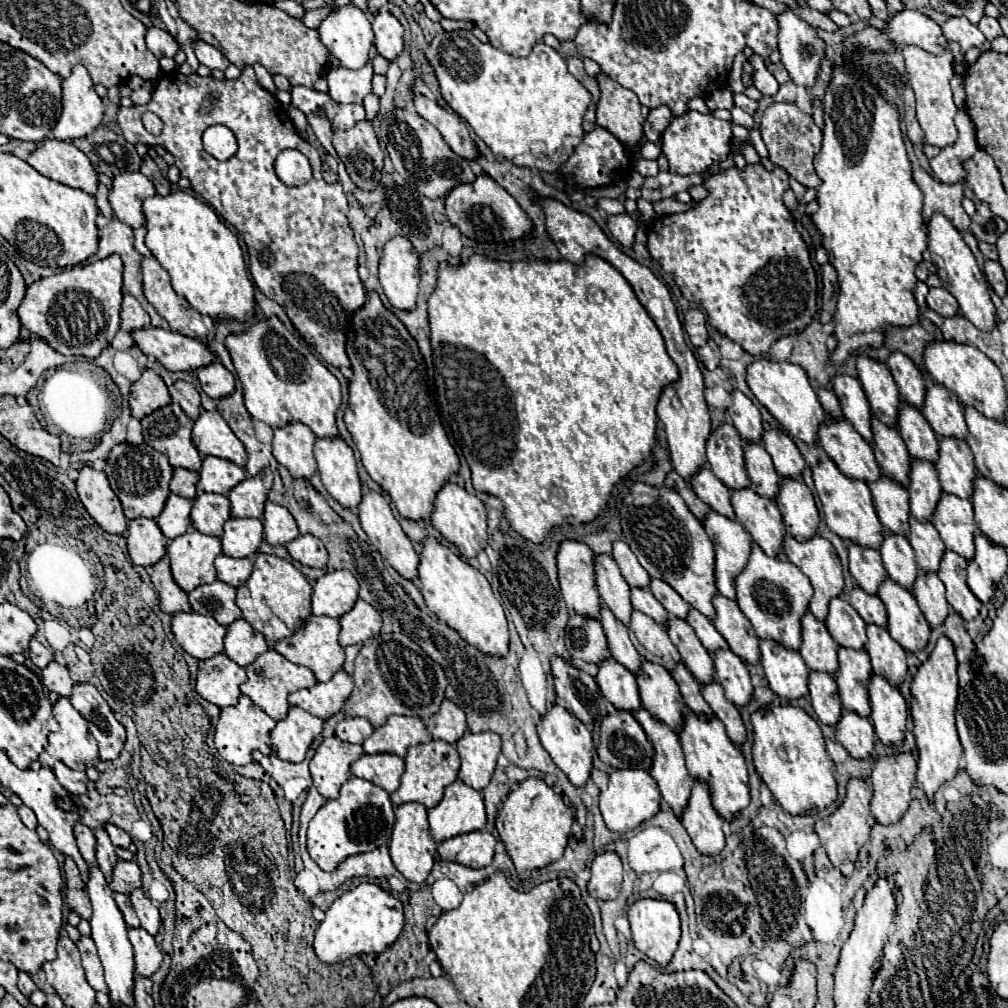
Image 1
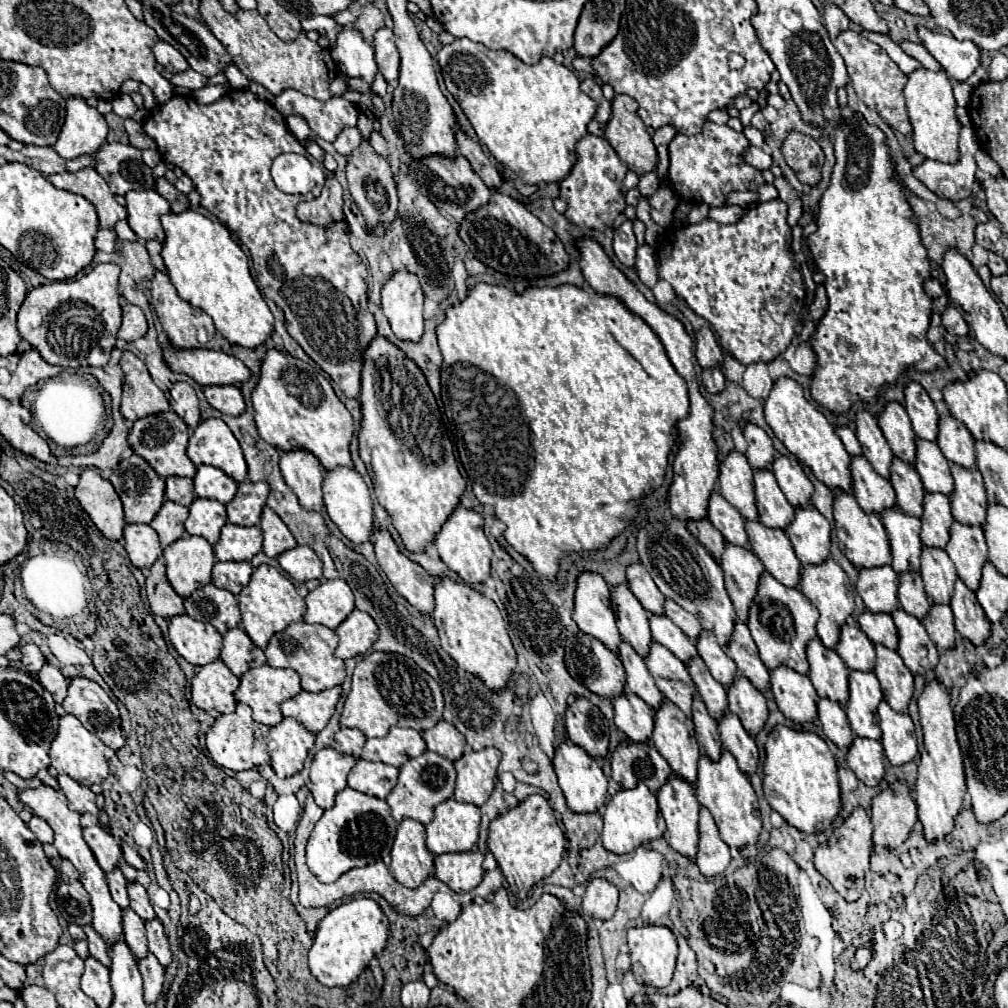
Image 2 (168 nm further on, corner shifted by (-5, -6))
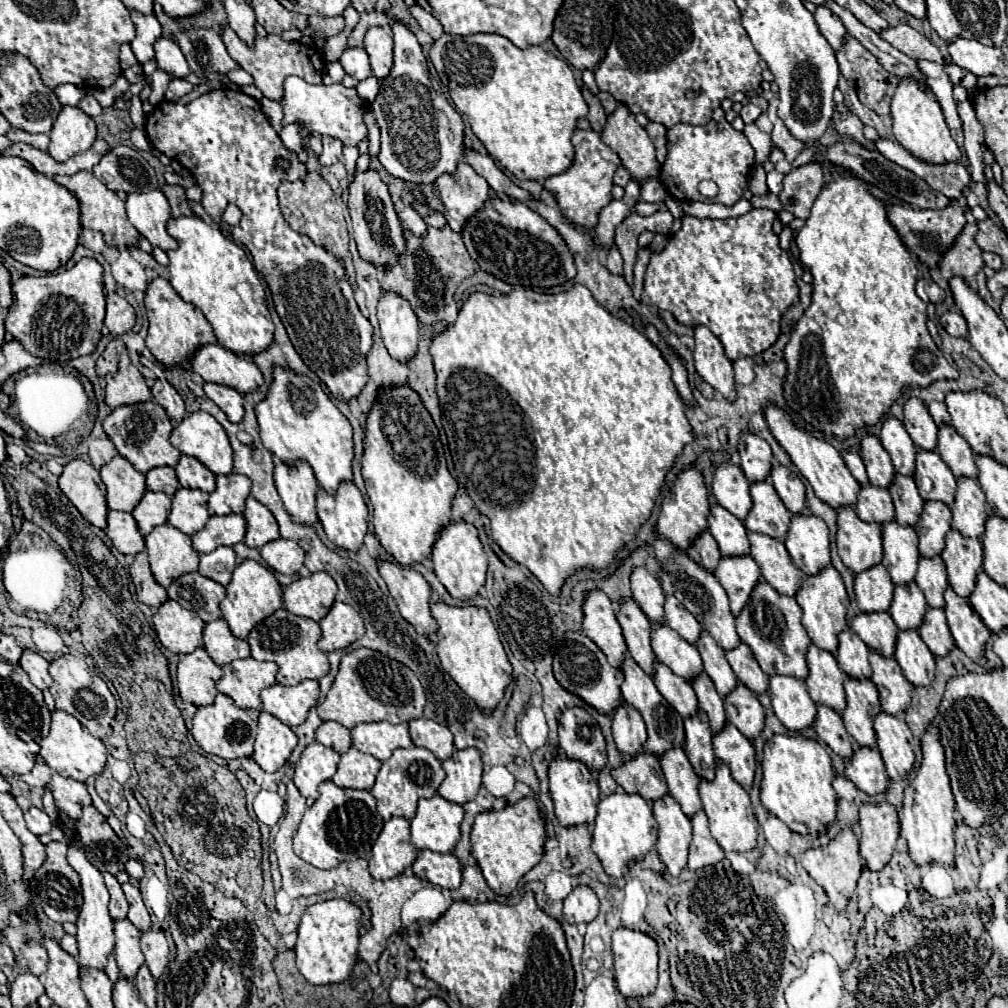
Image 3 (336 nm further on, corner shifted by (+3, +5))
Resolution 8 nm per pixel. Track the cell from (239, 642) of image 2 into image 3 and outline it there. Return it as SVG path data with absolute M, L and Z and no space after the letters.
M223 618L221 620L213 620L213 622L209 622L205 626L203 640L205 640L207 654L219 666L225 666L225 664L229 664L233 660L251 656L249 644L245 640L241 640L241 638L235 638Z

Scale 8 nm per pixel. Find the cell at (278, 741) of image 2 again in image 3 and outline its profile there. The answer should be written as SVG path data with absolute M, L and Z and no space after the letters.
M261 712L255 752L251 758L265 772L277 772L287 762L295 746L297 734L285 722L277 720L275 716L269 716L269 712Z

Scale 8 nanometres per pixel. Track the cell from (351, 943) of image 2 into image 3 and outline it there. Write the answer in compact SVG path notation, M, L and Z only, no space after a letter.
M343 898L317 902L305 910L297 930L299 936L295 944L295 954L297 954L299 972L311 984L333 984L333 982L343 982L345 978L349 978L357 962L361 920L363 920L361 908Z

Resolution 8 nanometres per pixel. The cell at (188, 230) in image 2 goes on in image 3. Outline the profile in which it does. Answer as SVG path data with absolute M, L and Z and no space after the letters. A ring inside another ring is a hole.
M181 216L167 222L167 232L179 244L177 250L169 250L169 272L171 286L175 292L201 308L207 322L213 326L213 332L221 346L235 354L257 354L265 350L273 340L273 322L265 306L265 290L253 264L249 262L243 248L231 242L221 230L209 226L199 216ZM247 284L251 292L249 304L239 296L237 286Z

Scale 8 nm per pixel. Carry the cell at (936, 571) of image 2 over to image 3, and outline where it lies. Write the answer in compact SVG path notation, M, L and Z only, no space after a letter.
M933 556L933 558L919 558L919 568L915 574L915 582L921 588L921 592L927 598L929 606L937 606L943 608L943 592L947 588L947 568L945 562L941 560L941 556Z

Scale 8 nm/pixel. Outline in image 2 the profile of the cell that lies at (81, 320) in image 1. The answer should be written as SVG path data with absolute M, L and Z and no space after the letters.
M113 263L97 265L91 273L79 279L53 281L35 287L27 293L17 327L19 335L39 349L41 357L51 365L61 367L103 367L109 363L111 349L115 347L117 331L121 327L119 305L119 267Z

